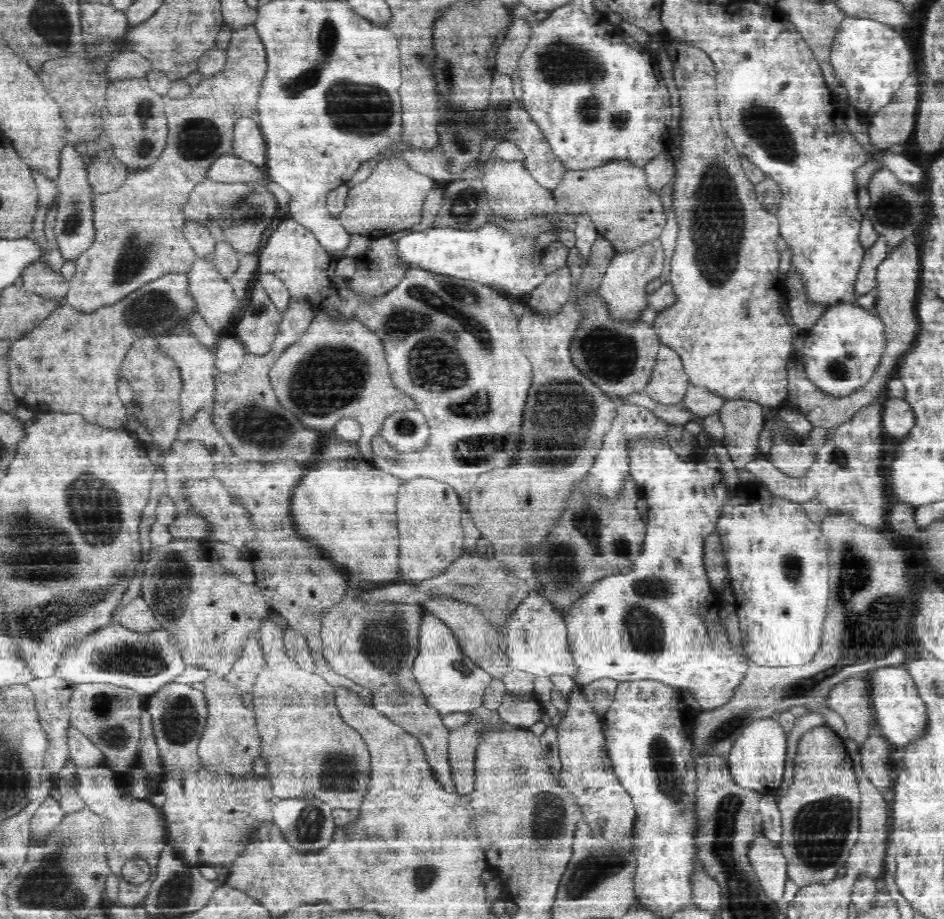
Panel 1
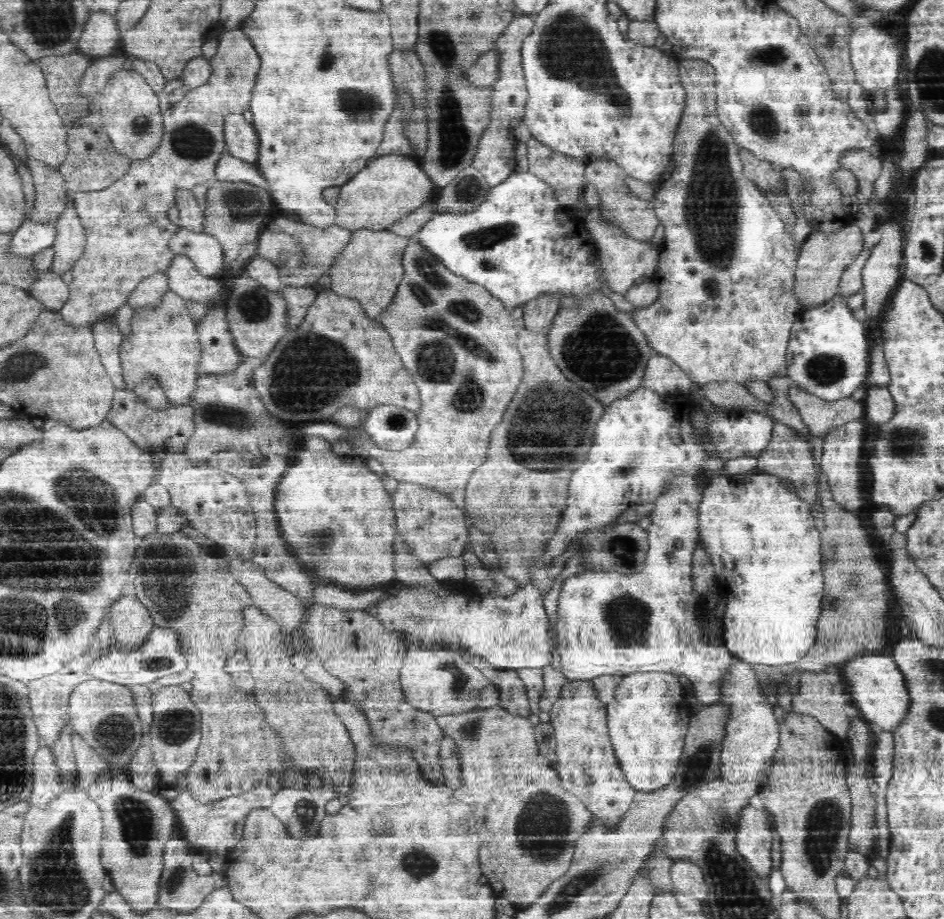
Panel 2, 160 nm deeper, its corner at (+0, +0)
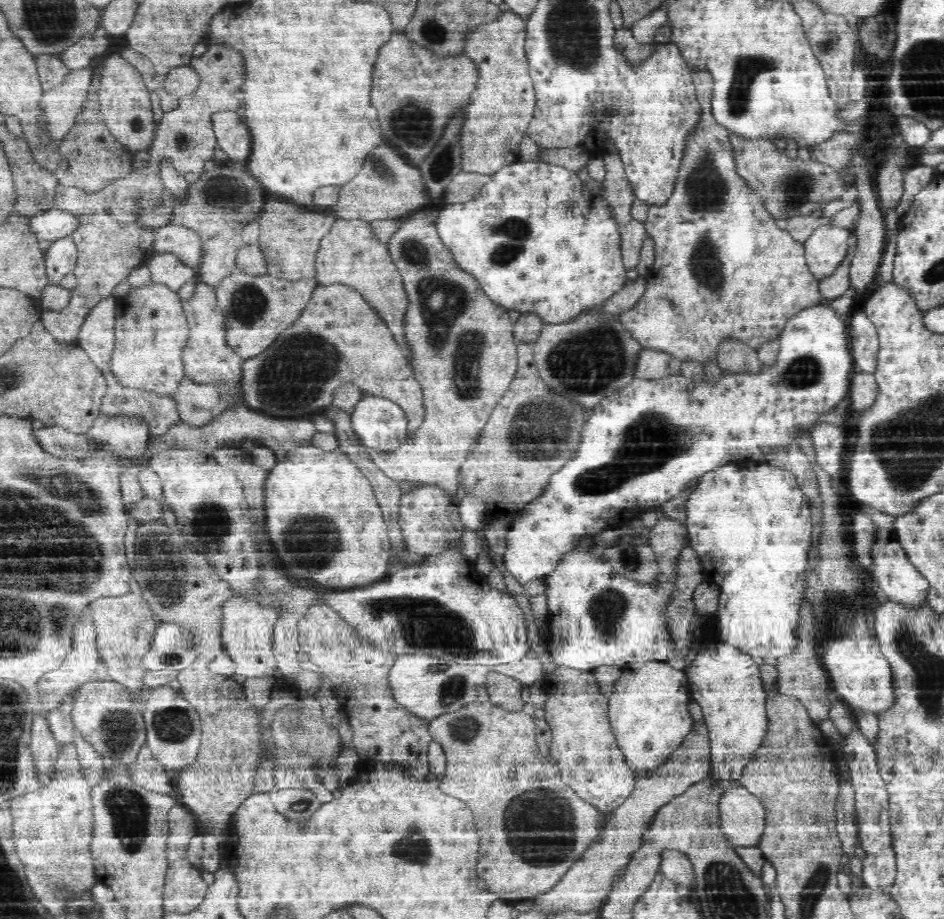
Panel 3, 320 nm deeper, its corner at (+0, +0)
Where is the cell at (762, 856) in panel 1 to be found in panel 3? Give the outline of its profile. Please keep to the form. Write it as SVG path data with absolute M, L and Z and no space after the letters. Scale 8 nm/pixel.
M742 785L732 787L720 801L721 830L736 848L758 848L766 833L764 805Z

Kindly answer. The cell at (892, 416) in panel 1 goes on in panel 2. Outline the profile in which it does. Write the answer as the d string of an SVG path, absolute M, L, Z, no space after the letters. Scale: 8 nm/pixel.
M871 387L870 390L863 390L863 393L867 393L864 416L869 424L878 424L882 427L896 418L898 405L889 388Z

